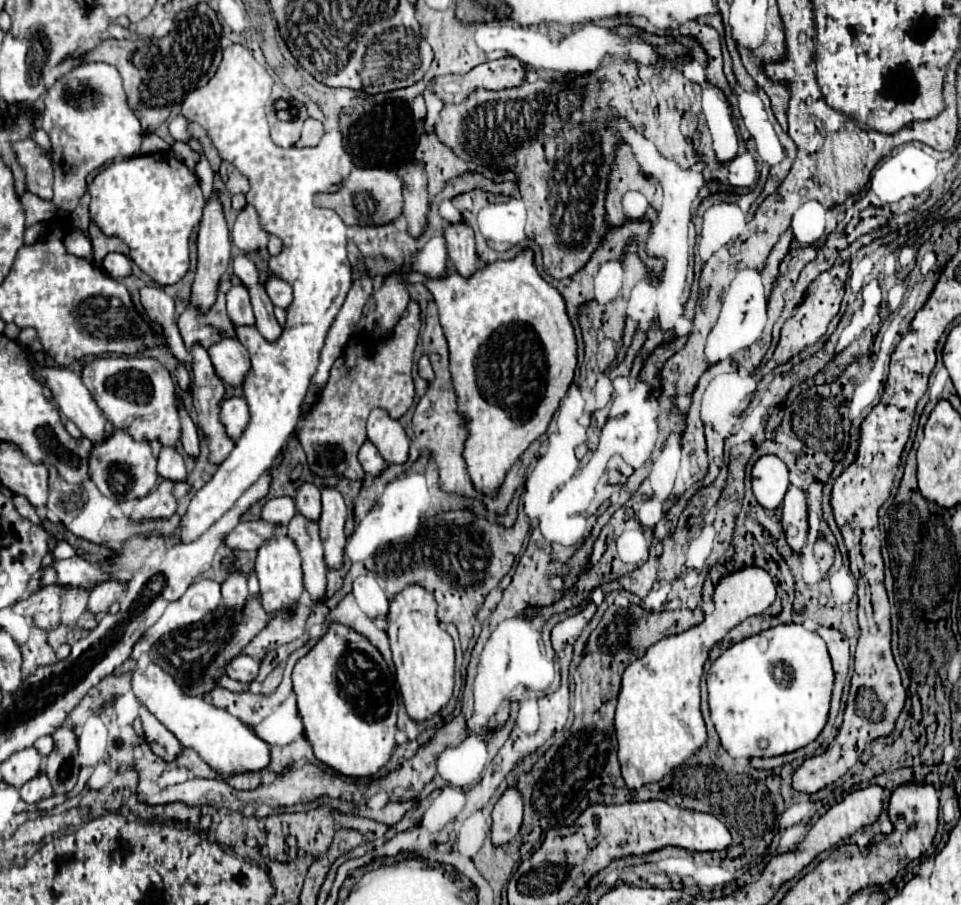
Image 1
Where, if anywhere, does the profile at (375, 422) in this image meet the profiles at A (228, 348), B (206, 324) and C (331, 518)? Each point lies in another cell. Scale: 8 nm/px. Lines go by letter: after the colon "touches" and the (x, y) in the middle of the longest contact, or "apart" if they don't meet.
A: apart
B: apart
C: apart

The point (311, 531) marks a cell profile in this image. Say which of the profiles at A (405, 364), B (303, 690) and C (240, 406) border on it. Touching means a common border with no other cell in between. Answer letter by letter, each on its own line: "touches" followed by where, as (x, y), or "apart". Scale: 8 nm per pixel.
A: apart
B: apart
C: apart

